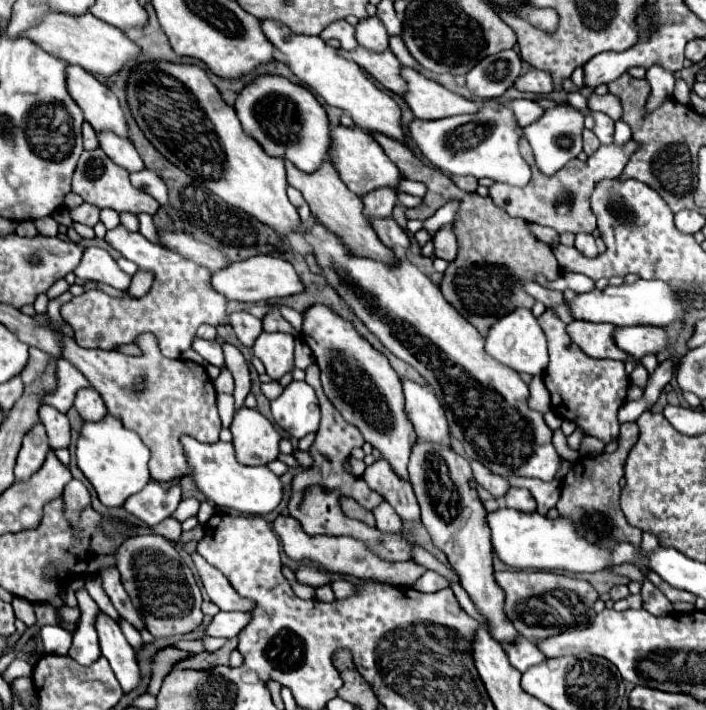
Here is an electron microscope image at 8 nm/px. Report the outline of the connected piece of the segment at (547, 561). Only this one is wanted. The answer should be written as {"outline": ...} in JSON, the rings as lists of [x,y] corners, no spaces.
{"outline":[[[499,507],[497,511],[487,513],[485,519],[491,529],[493,551],[511,569],[547,569],[547,571],[565,569],[573,573],[595,573],[603,571],[609,565],[625,561],[639,565],[643,561],[643,551],[627,543],[619,543],[613,551],[587,543],[575,533],[571,519],[565,517],[549,519],[539,513],[519,513],[509,507]]]}

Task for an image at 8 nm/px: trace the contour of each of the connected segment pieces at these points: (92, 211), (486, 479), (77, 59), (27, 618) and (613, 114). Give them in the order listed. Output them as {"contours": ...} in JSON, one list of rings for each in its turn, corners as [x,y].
{"contours":[[[[81,203],[79,207],[75,207],[71,211],[71,219],[73,221],[79,221],[79,223],[85,223],[89,227],[93,227],[95,223],[99,223],[99,209],[95,209],[95,205],[89,205],[89,203]]],[[[471,461],[471,469],[473,469],[475,481],[477,481],[483,489],[487,489],[493,497],[503,497],[503,495],[507,493],[507,489],[511,487],[507,479],[491,473],[491,471],[489,471],[485,465],[481,465],[479,461]]],[[[49,13],[43,23],[27,31],[27,37],[39,43],[45,51],[65,59],[69,65],[79,65],[89,73],[103,77],[111,77],[121,69],[133,69],[141,55],[141,47],[135,45],[121,29],[93,17],[91,13],[85,13],[81,17]]],[[[13,597],[13,609],[17,613],[17,619],[21,619],[27,627],[31,627],[35,623],[35,613],[33,613],[33,603],[29,603],[27,599],[19,599]]],[[[593,93],[593,95],[587,99],[587,103],[589,103],[589,109],[591,109],[591,111],[607,113],[613,121],[621,119],[621,115],[623,115],[621,101],[619,101],[619,97],[615,97],[613,93],[607,93],[607,95],[603,95],[603,97],[599,97],[599,95]]]]}

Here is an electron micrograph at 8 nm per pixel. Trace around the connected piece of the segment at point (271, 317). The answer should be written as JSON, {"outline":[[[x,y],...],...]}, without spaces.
{"outline":[[[269,307],[269,311],[265,313],[265,317],[263,317],[263,329],[269,331],[269,333],[271,331],[285,331],[285,333],[293,333],[295,335],[293,327],[287,325],[287,321],[281,317],[281,313],[279,313],[277,307]]]}

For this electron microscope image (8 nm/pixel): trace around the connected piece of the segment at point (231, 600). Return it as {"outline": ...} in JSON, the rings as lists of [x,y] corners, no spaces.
{"outline":[[[197,551],[191,553],[191,559],[199,571],[199,577],[203,581],[203,587],[205,587],[209,599],[221,611],[249,611],[249,609],[253,609],[253,601],[239,597],[237,591],[227,581],[227,577],[219,569],[209,565]]]}

